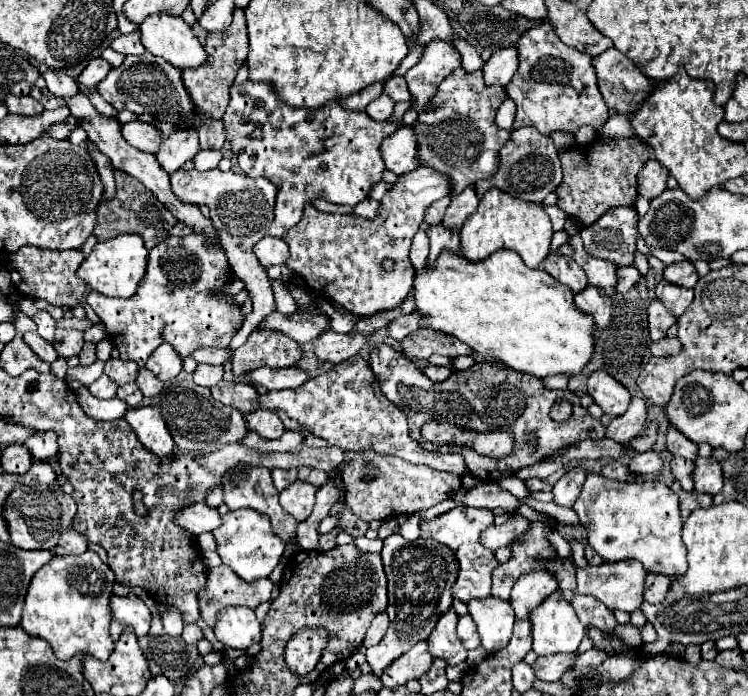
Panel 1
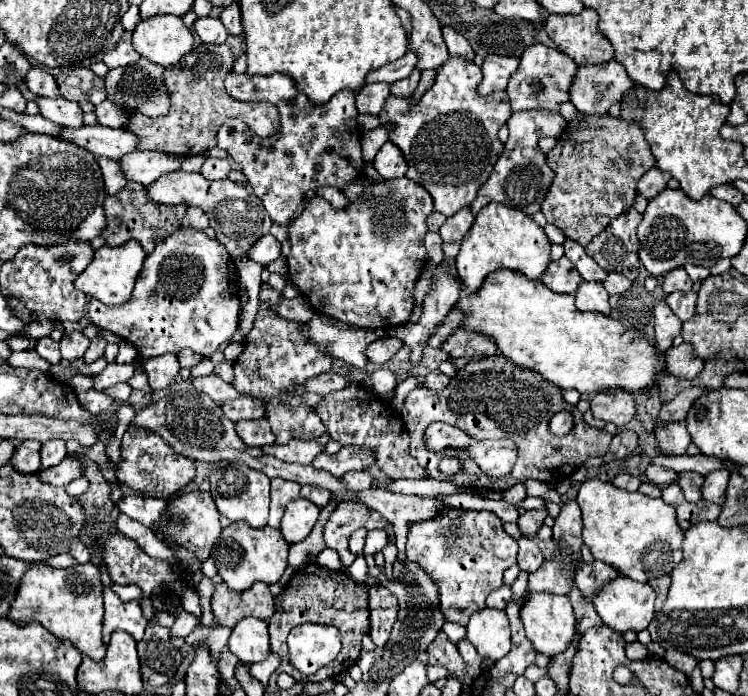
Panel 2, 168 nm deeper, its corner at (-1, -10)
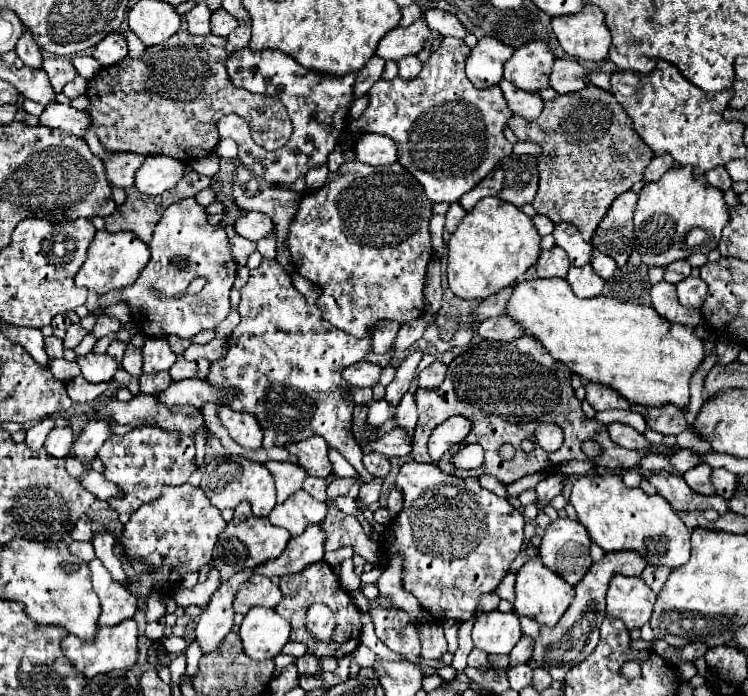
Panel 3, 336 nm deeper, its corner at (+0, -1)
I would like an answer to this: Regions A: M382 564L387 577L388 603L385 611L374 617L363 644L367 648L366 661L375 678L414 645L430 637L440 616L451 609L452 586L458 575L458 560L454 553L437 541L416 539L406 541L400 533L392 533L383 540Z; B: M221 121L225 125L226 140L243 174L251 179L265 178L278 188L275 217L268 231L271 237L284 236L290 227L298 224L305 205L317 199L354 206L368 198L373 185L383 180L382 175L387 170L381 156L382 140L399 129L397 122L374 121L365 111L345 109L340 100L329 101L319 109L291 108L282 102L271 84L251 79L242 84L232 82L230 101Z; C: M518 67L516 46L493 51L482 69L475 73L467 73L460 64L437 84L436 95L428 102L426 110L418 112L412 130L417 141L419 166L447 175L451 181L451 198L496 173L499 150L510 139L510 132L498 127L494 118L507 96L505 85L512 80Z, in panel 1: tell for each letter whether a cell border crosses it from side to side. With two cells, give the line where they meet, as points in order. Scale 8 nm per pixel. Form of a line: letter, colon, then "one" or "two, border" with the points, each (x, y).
A: two, border (385, 611), (388, 618), (387, 628), (381, 639), (376, 644), (368, 647)
B: one
C: two, border (481, 70), (482, 79), (487, 85), (499, 84), (504, 87)

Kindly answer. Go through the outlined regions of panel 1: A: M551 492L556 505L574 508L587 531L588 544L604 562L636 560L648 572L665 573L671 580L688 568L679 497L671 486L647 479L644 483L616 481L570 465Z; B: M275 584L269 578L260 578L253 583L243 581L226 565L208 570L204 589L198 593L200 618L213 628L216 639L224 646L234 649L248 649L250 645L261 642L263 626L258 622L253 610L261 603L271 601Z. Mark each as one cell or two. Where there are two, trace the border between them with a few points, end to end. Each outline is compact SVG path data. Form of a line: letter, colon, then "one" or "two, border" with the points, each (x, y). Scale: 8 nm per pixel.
A: two, border (587, 473), (580, 490), (573, 507)
B: two, border (252, 610), (242, 605), (230, 605), (217, 615), (213, 628)

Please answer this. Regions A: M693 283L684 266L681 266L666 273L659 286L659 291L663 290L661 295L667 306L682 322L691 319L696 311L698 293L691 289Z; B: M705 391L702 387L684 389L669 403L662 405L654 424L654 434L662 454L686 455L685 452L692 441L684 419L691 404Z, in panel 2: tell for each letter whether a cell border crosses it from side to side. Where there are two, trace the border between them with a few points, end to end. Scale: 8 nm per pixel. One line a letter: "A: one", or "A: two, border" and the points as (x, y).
A: two, border (692, 290), (686, 292), (677, 290), (663, 296)
B: two, border (683, 422), (670, 422), (665, 426), (655, 428)

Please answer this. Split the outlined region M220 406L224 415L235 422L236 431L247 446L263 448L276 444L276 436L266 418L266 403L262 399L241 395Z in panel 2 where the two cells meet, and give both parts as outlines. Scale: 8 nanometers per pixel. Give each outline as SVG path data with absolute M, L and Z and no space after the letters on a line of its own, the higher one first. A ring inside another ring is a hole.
M241 395L241 397L220 404L223 413L231 421L238 423L242 420L255 420L266 418L267 407L262 399Z
M267 418L242 420L235 423L235 428L243 443L249 447L263 448L276 444L276 436Z

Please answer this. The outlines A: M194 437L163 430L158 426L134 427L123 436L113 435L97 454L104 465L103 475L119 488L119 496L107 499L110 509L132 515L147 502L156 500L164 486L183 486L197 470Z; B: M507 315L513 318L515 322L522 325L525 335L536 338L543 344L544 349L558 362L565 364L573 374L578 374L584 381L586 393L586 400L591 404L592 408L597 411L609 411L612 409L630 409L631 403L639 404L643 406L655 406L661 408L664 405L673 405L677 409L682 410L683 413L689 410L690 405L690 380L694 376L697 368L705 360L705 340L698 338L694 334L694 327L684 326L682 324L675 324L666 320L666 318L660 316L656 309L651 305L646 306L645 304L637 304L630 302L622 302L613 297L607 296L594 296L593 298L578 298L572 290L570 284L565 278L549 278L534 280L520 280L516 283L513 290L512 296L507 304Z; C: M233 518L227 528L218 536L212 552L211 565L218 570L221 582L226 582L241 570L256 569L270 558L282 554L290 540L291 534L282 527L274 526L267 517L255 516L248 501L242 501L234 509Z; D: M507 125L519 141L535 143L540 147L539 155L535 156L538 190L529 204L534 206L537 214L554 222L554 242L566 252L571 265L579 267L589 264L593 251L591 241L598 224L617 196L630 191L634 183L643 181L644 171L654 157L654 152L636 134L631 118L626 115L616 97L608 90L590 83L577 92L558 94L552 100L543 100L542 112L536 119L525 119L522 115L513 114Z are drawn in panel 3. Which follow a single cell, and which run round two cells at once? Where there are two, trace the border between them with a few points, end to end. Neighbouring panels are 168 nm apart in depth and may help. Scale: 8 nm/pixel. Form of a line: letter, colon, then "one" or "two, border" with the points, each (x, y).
A: one
B: two, border (584, 383), (589, 381), (601, 382), (612, 386), (630, 403)
C: one
D: two, border (554, 225), (558, 221), (569, 221), (590, 242)

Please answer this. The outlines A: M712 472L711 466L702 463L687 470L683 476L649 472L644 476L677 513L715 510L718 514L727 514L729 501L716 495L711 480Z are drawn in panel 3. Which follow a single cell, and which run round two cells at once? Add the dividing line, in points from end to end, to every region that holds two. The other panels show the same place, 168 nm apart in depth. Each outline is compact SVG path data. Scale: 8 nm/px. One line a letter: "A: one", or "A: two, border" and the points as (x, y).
A: two, border (683, 476), (683, 479), (695, 491), (706, 495), (715, 494)

